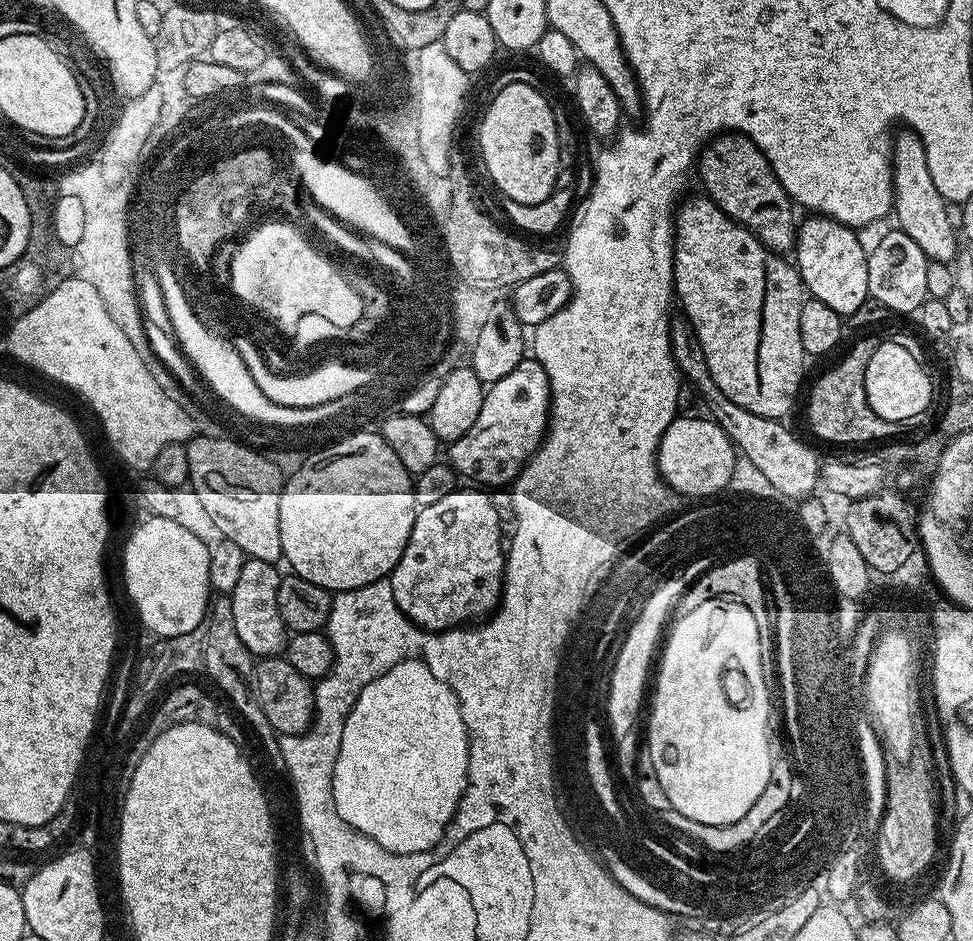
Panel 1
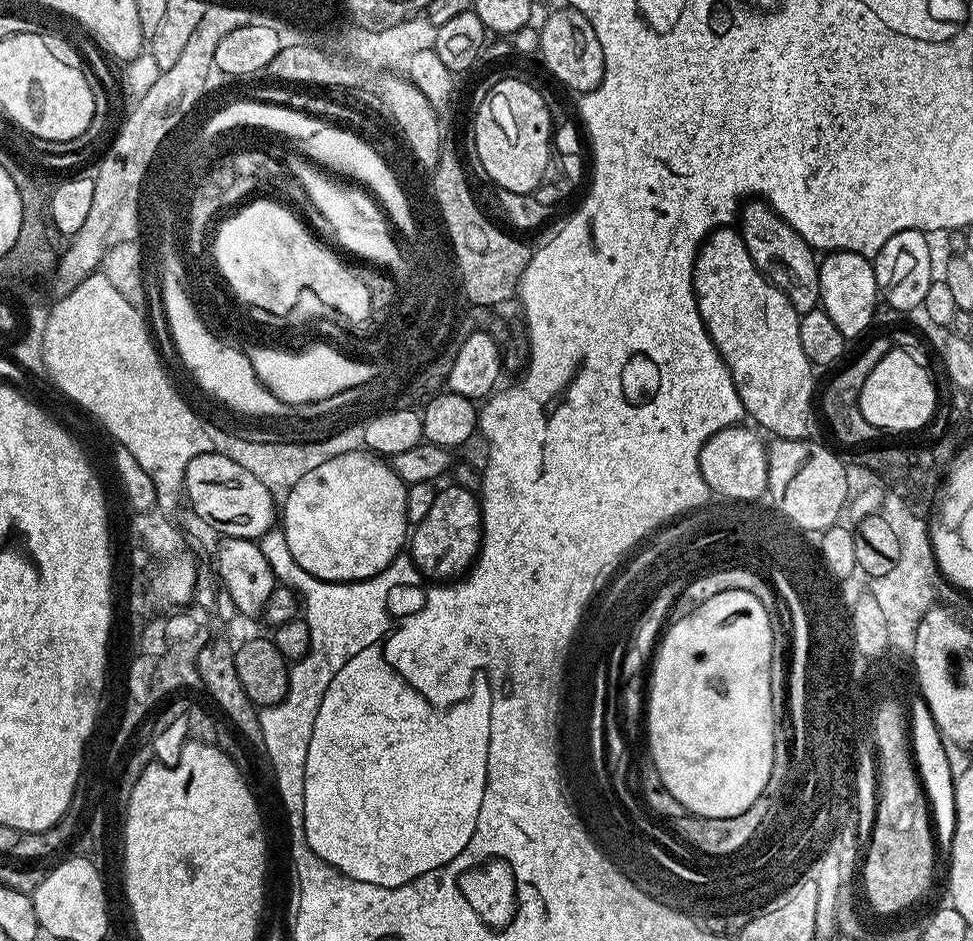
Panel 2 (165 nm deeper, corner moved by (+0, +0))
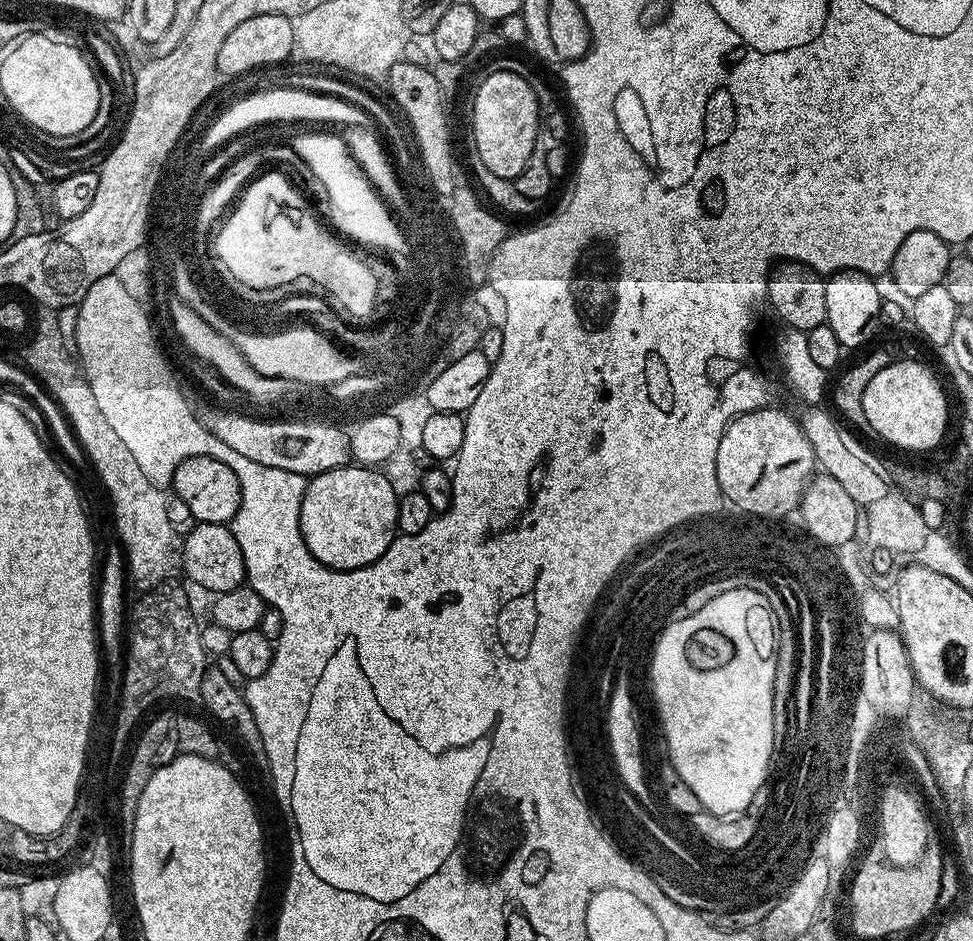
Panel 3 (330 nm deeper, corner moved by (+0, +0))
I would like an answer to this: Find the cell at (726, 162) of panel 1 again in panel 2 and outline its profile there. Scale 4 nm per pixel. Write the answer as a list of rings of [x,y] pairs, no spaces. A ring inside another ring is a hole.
[[[752,198],[741,207],[738,213],[738,231],[746,242],[746,250],[750,250],[750,258],[754,258],[754,266],[774,285],[794,306],[798,313],[814,310],[820,304],[820,265],[817,253],[765,201]]]

